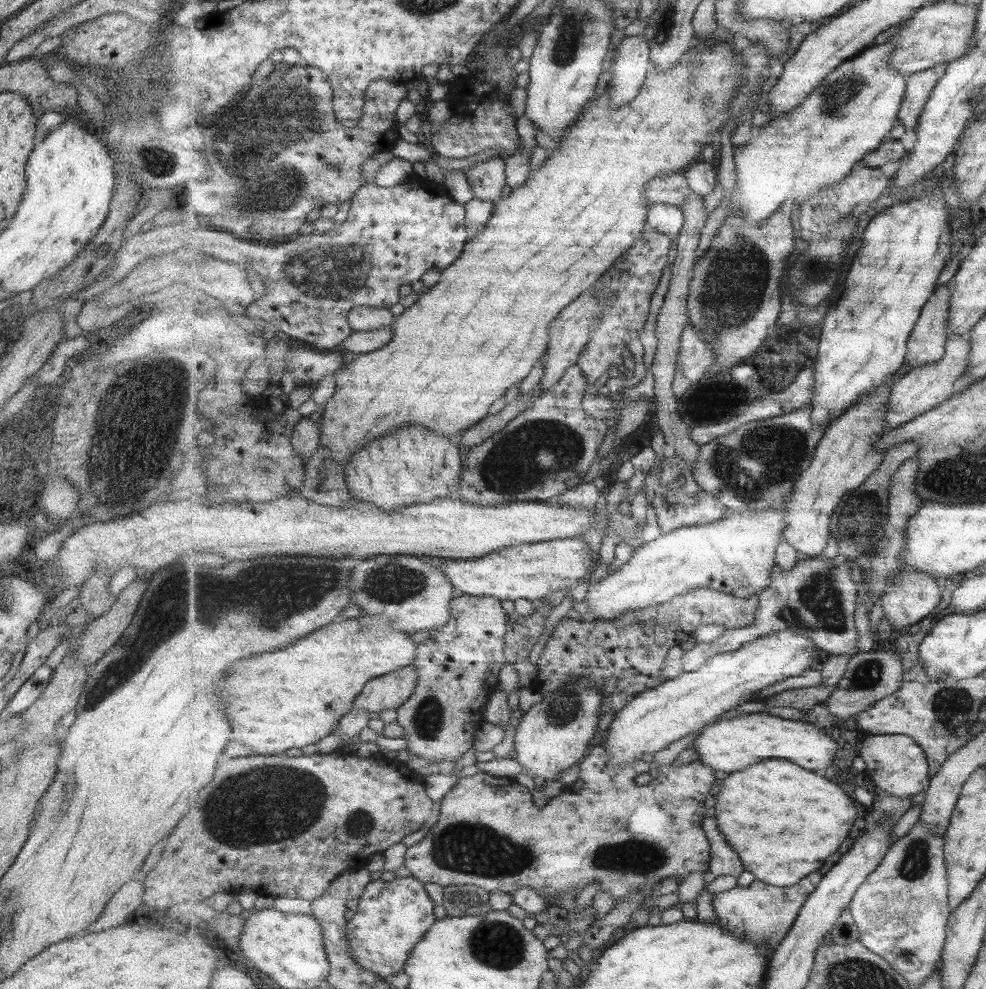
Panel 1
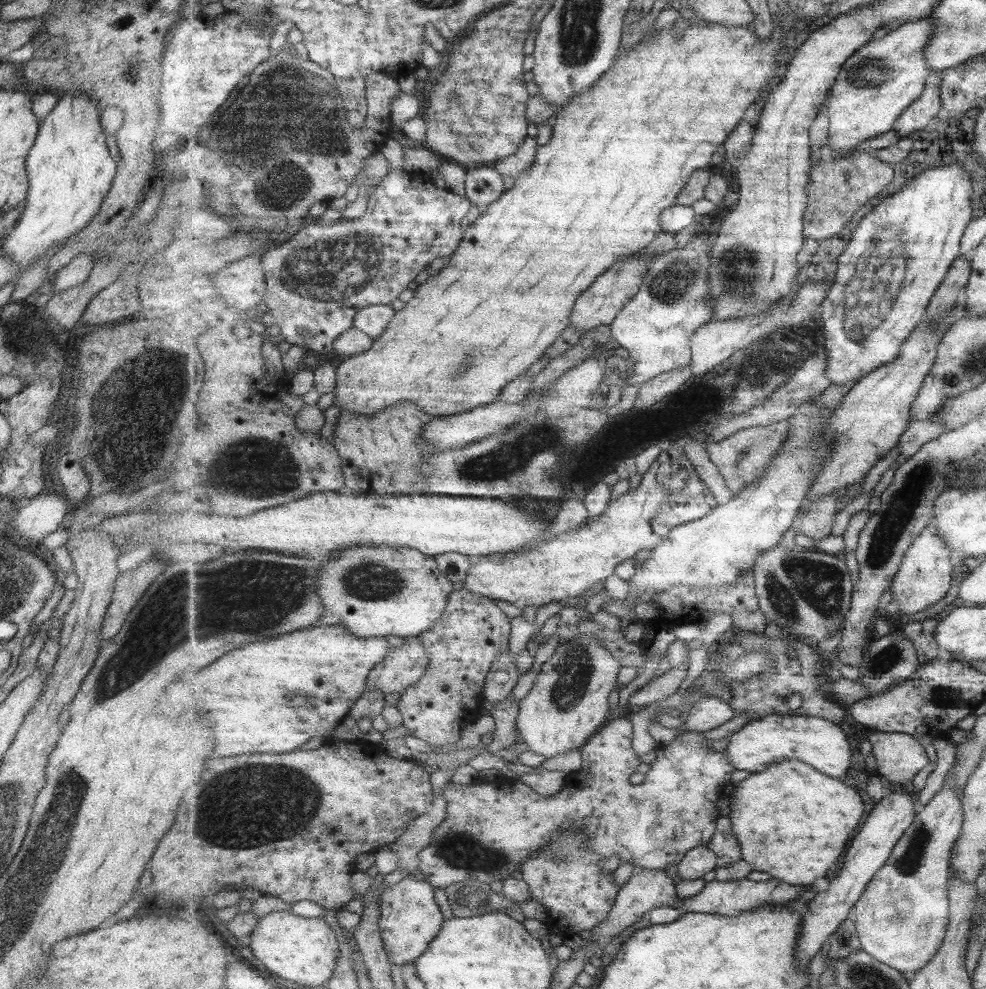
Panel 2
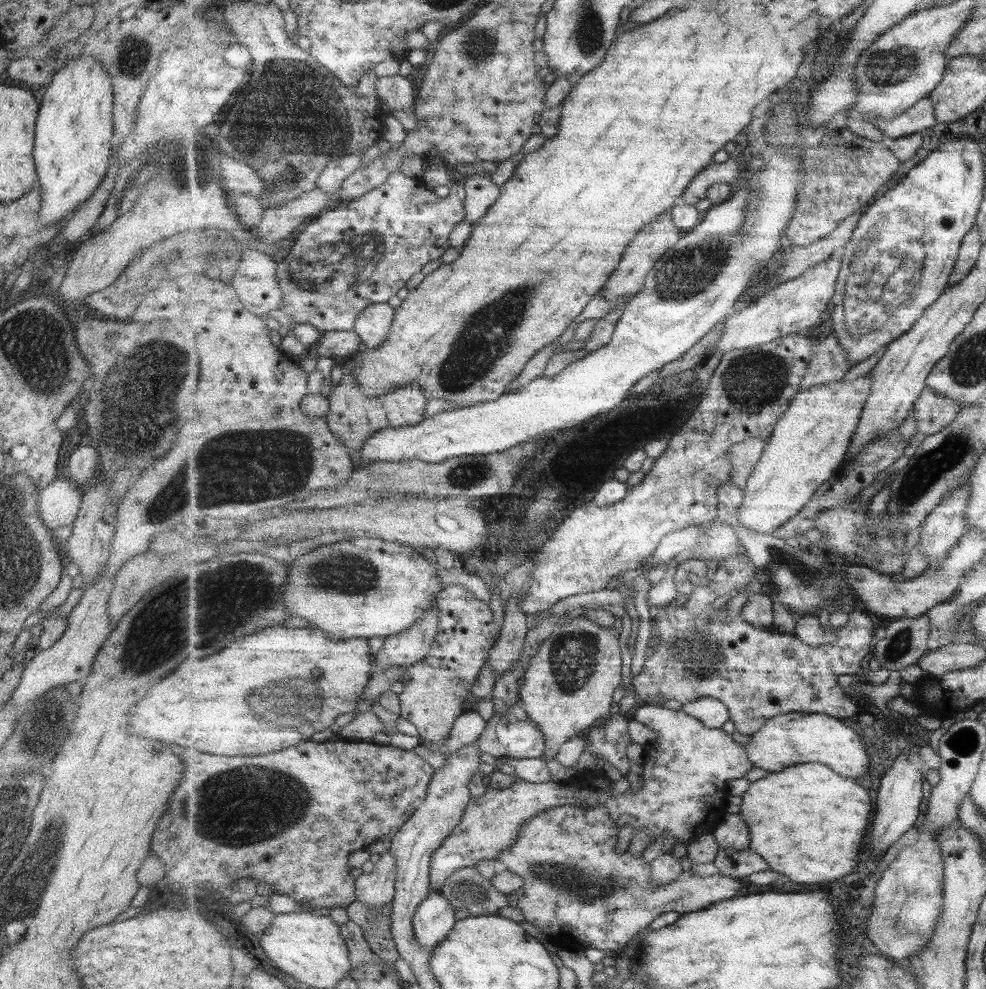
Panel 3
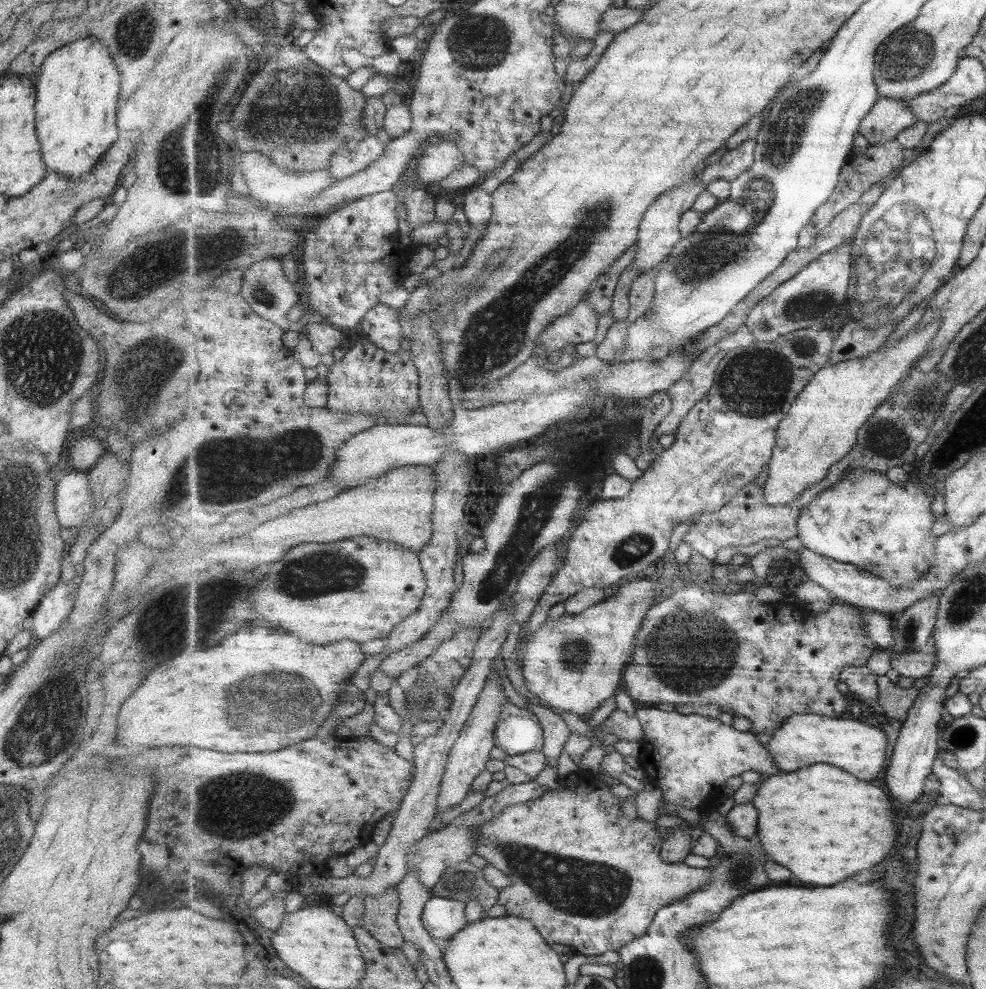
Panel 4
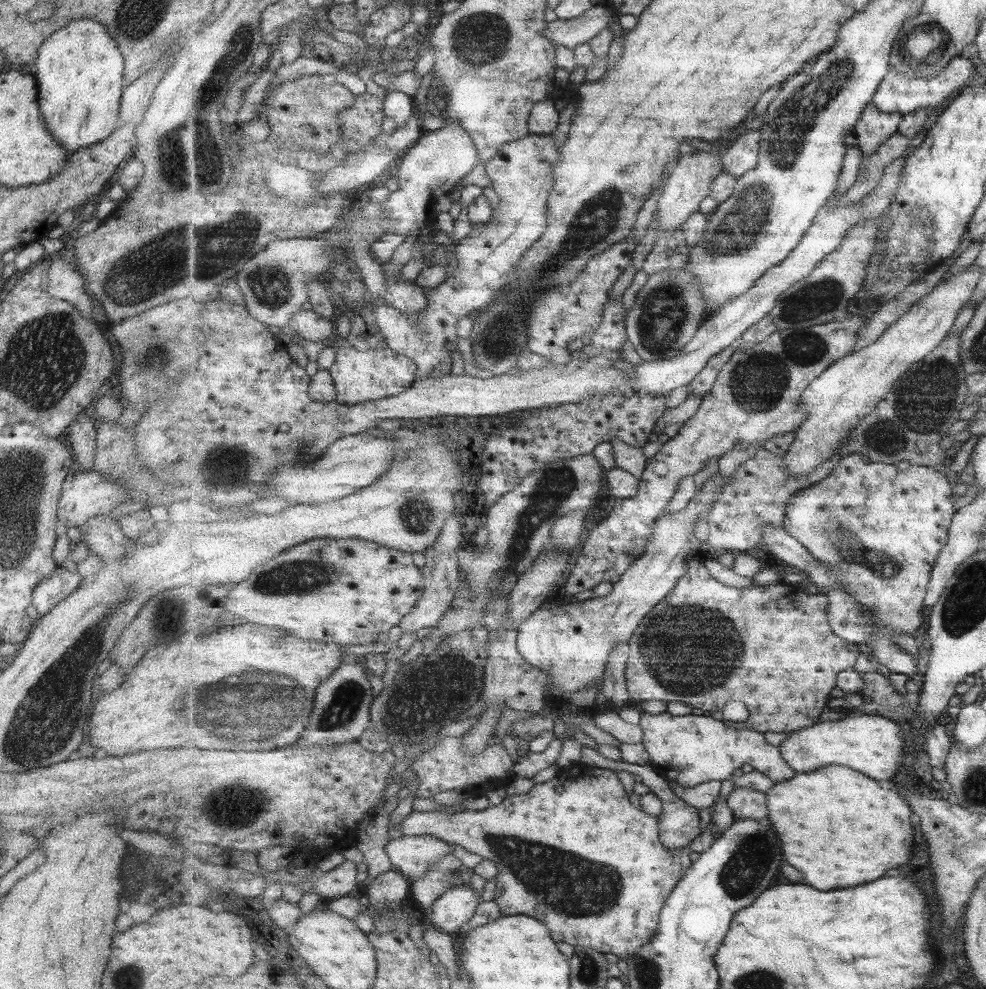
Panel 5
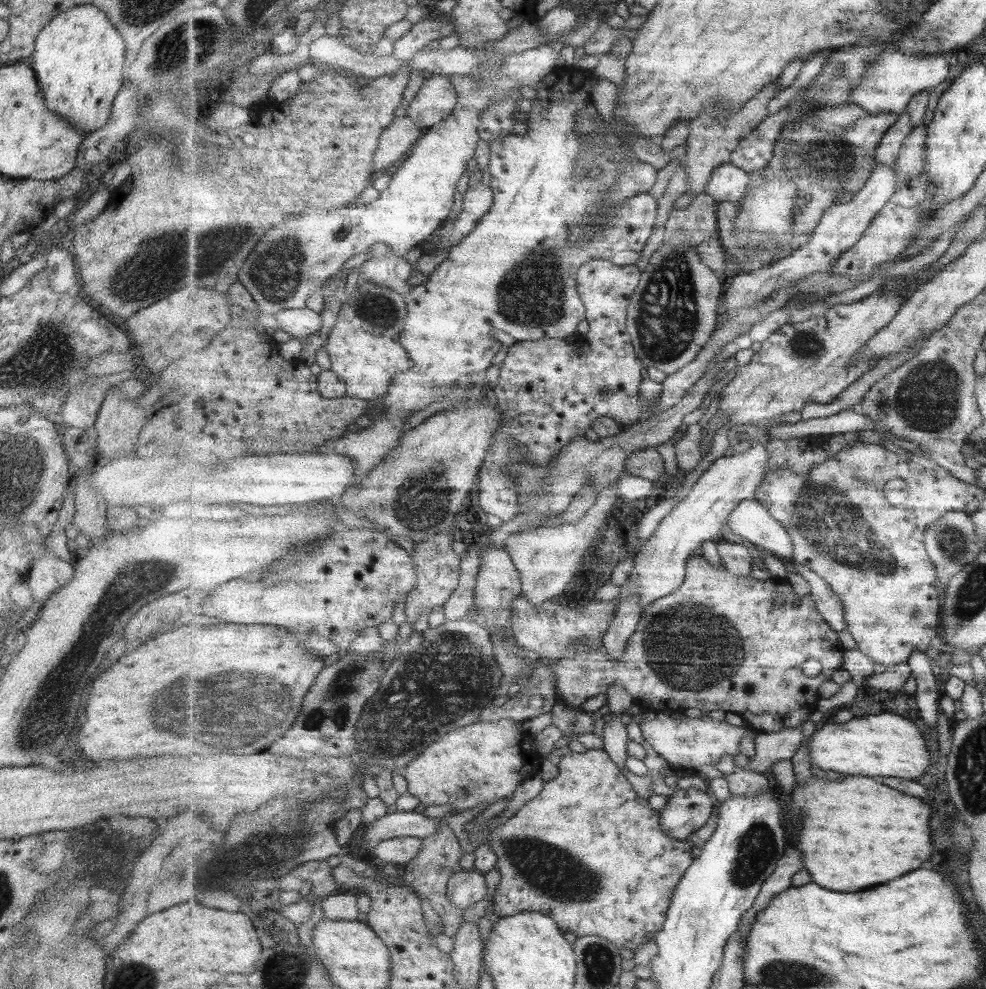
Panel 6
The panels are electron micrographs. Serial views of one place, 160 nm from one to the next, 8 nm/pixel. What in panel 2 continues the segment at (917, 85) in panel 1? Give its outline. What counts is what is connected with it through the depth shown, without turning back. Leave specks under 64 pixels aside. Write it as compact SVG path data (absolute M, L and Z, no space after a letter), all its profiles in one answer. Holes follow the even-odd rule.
M933 72L926 86L926 91L921 99L915 101L913 105L898 118L895 123L894 130L898 133L899 138L909 137L927 128L927 124L931 123L933 118L937 118L937 114L941 112L942 97L940 86L942 83L942 73Z

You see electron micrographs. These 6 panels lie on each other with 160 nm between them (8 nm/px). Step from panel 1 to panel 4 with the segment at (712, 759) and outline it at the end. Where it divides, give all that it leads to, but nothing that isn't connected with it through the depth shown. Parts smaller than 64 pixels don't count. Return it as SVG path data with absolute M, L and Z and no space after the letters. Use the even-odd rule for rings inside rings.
M796 714L769 740L768 747L778 767L787 773L797 772L812 764L830 764L855 772L861 780L875 780L887 760L887 734L885 730L865 724L855 717L835 718L818 714Z

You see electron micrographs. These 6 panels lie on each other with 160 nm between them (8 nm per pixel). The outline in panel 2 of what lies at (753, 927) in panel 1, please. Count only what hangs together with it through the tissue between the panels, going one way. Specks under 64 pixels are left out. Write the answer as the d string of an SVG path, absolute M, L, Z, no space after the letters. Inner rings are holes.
M748 878L727 882L713 880L706 883L696 895L679 899L676 908L683 914L700 912L703 914L733 915L750 911L751 908L756 909L757 906L765 906L765 904L789 906L789 902L799 898L799 894L803 890L805 890L803 886L791 886L791 884L785 884L783 880L771 880L771 882L753 881Z

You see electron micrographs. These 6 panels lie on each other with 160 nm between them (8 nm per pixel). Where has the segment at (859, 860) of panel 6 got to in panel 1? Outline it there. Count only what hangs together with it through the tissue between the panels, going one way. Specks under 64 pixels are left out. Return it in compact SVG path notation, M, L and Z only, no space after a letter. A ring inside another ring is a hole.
M767 759L753 768L731 772L728 776L723 792L717 796L719 826L729 844L741 854L747 870L767 884L792 887L801 883L811 872L821 870L829 856L835 854L845 842L859 815L857 802L851 800L841 786L789 760Z

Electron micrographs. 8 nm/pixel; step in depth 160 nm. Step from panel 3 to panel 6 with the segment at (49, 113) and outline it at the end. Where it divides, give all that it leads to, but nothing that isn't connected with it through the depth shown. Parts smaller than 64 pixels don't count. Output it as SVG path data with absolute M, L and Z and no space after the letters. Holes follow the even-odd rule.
M91 4L74 5L48 21L35 38L30 63L45 96L45 104L51 112L59 114L67 122L72 122L82 133L98 130L107 122L111 104L119 87L125 82L124 41L108 22L106 14Z

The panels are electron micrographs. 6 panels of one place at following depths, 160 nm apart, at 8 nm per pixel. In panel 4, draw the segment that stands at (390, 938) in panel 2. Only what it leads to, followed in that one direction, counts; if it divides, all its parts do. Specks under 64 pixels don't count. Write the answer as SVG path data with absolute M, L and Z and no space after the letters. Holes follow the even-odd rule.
M435 896L426 904L423 926L435 940L444 944L463 931L467 922L467 904L463 901Z

